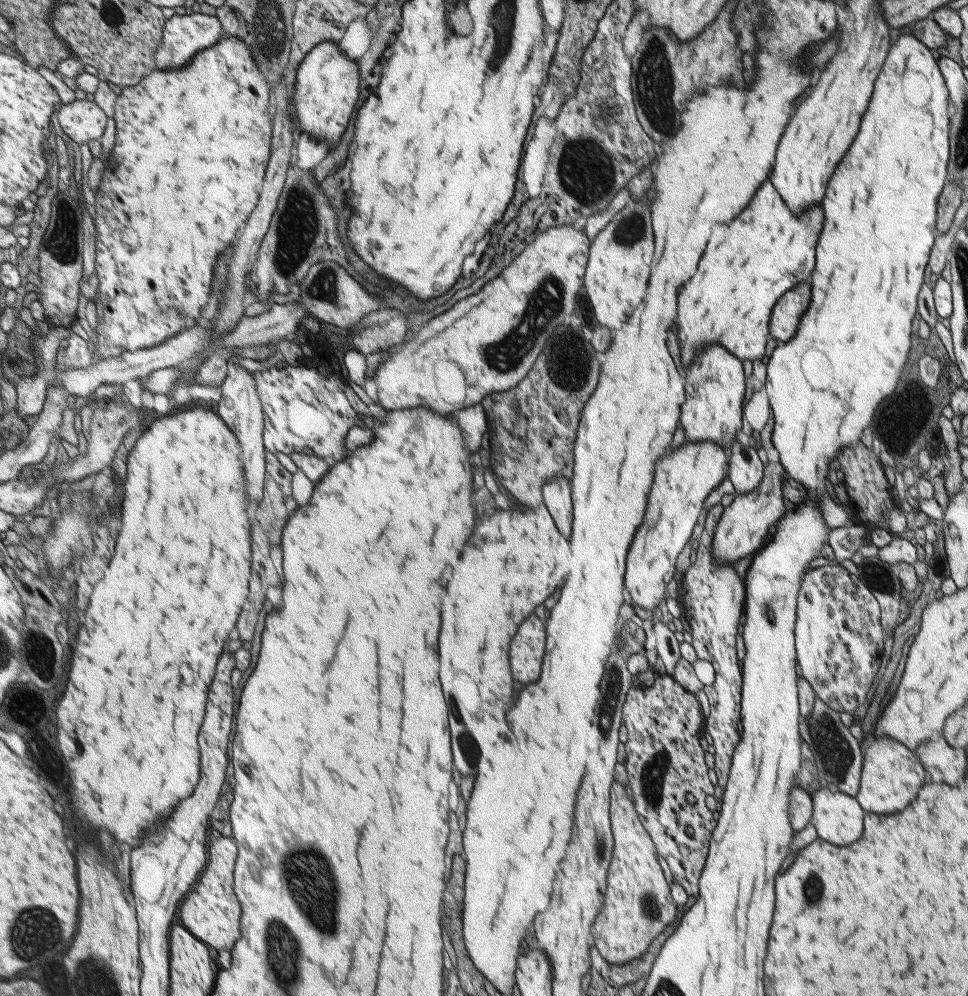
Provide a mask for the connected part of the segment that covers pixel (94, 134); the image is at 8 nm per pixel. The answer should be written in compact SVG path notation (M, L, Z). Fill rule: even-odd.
M76 100L62 105L57 117L64 133L79 145L101 140L108 128L107 113L95 100Z

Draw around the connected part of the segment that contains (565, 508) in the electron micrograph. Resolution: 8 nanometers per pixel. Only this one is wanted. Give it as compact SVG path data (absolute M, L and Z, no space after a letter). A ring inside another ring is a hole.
M556 474L542 484L541 494L542 504L555 520L557 531L568 540L571 535L572 514L569 480L561 474Z

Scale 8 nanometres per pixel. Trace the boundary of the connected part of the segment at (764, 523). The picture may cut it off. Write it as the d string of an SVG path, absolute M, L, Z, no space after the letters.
M768 462L763 467L763 478L751 492L734 494L729 506L723 508L712 538L711 556L715 563L731 565L740 558L754 554L762 546L761 540L768 533L769 526L775 525L786 513L781 490L782 478L787 477L780 463Z

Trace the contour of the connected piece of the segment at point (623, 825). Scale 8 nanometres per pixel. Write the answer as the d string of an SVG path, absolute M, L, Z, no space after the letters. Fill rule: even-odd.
M615 781L610 788L609 818L614 840L611 852L612 861L608 864L607 890L605 890L602 912L594 918L591 931L594 934L594 946L603 960L609 964L621 965L634 958L639 958L641 954L645 953L651 940L670 922L673 922L677 904L671 898L669 885L667 885L657 863L658 854L653 841L639 822L632 798L629 798L629 794L625 794L625 788Z

